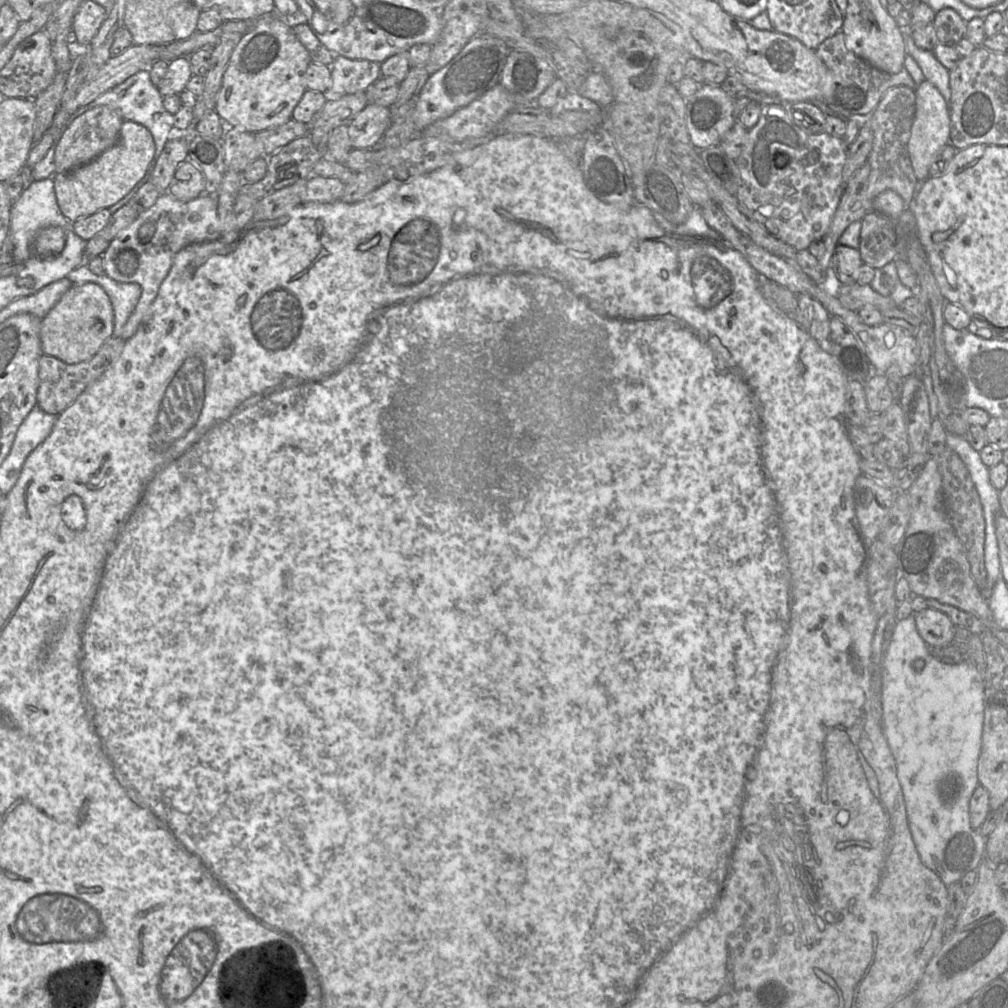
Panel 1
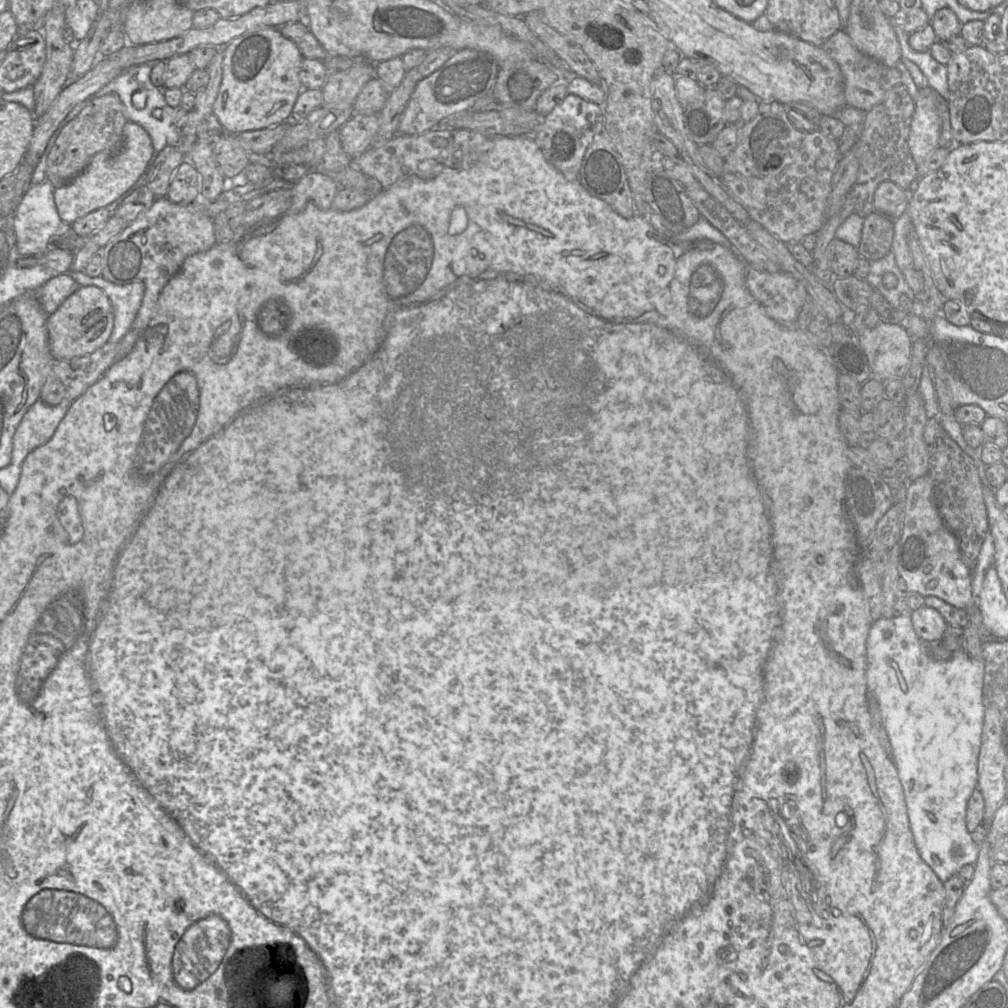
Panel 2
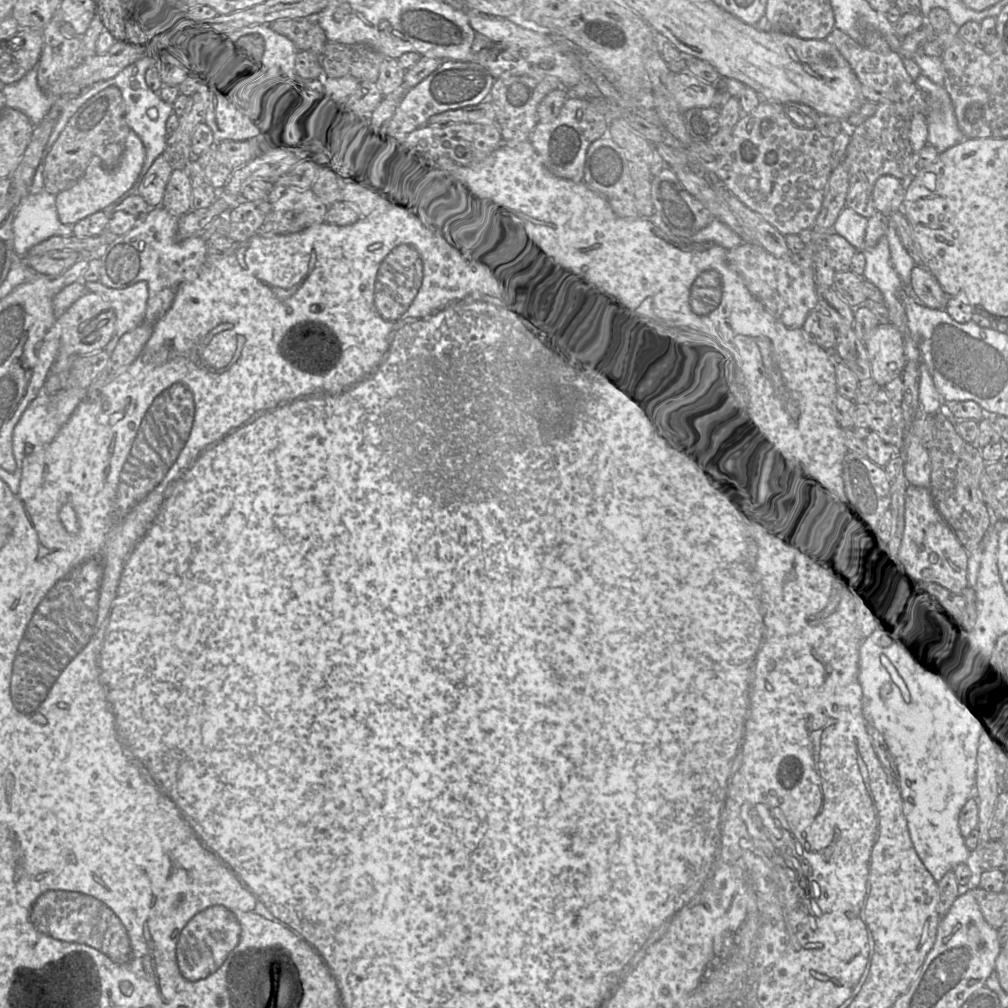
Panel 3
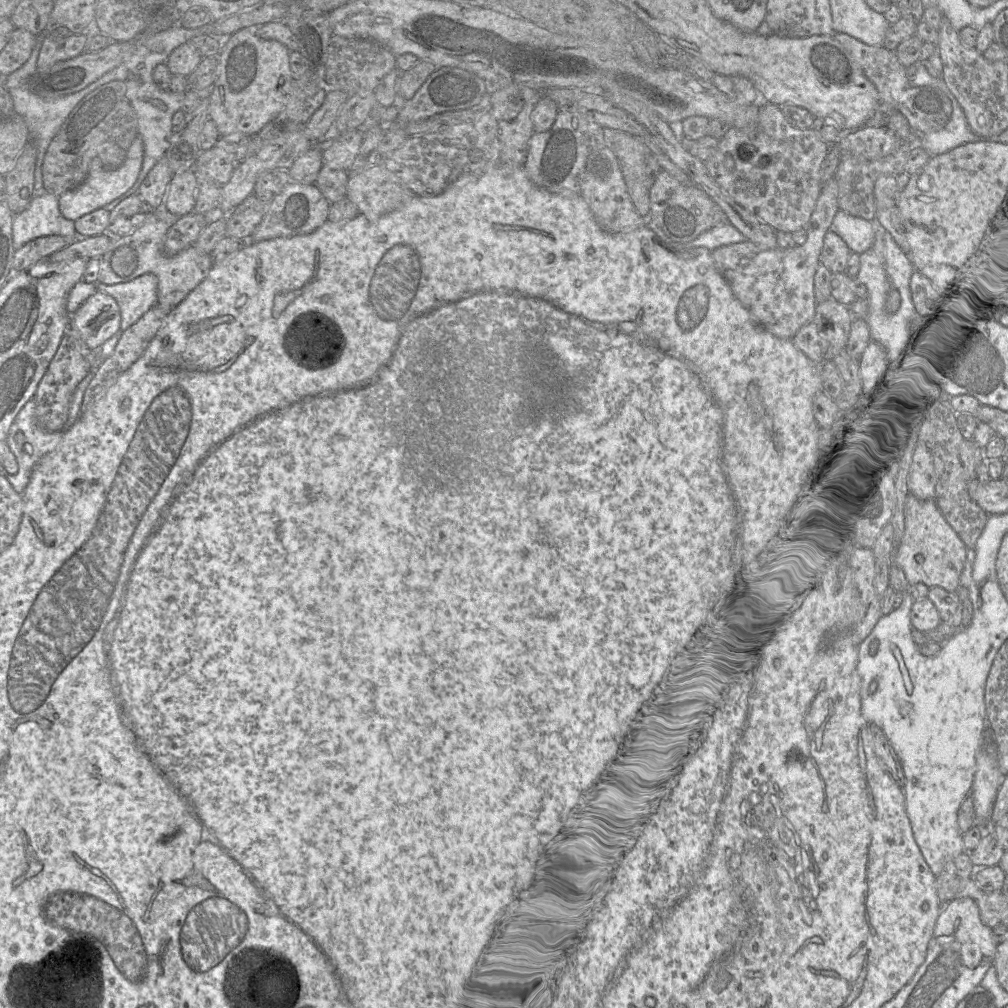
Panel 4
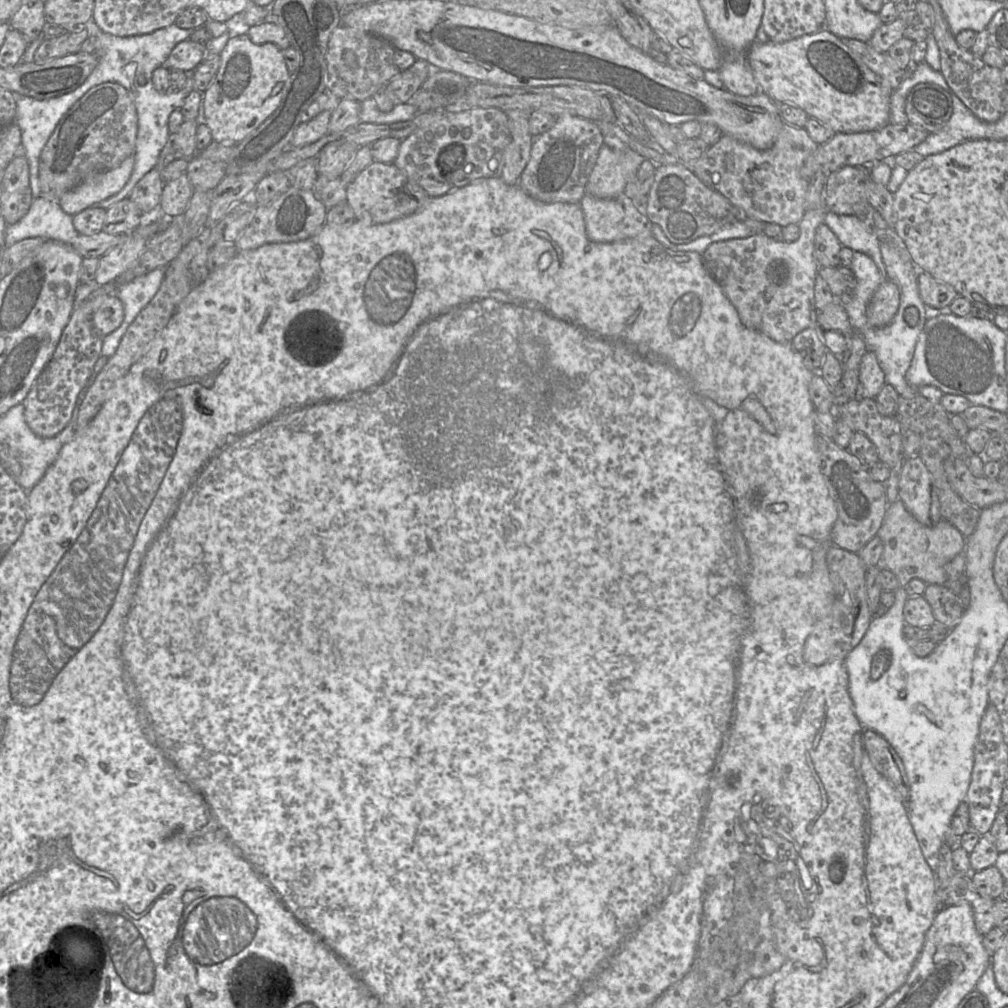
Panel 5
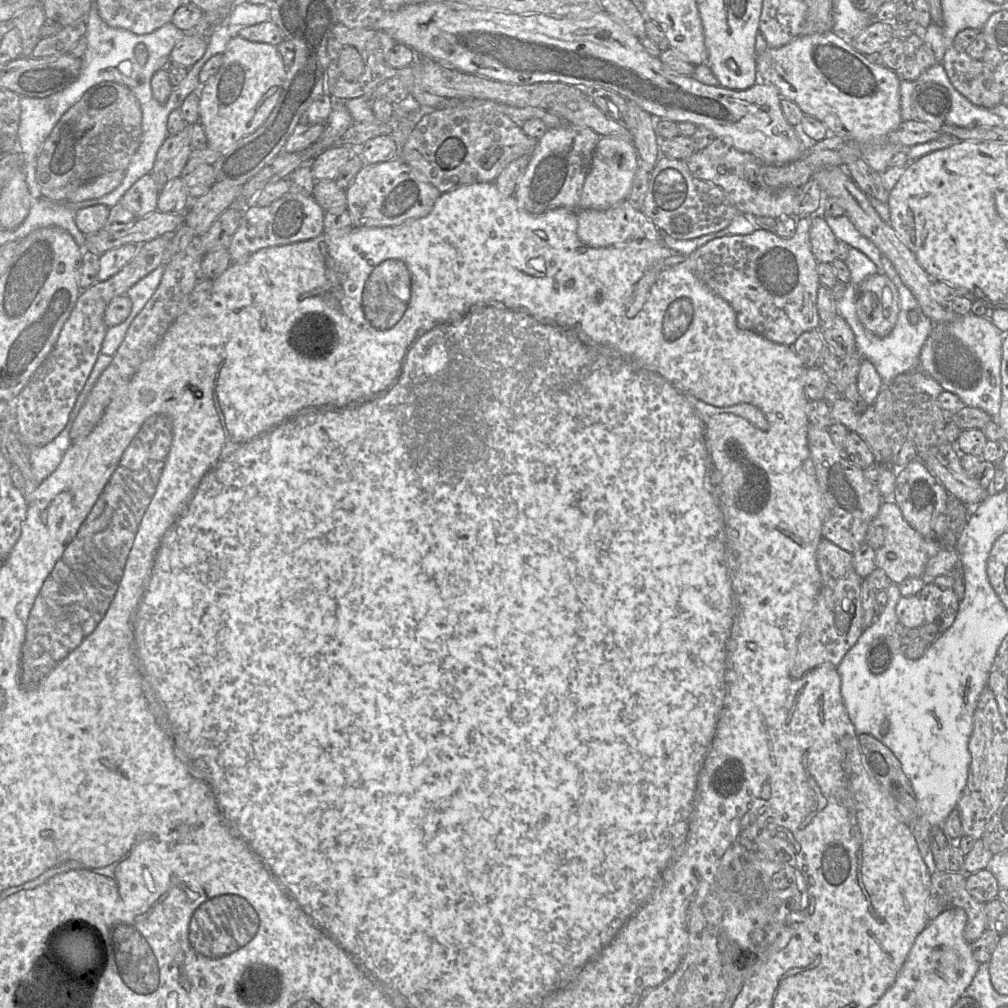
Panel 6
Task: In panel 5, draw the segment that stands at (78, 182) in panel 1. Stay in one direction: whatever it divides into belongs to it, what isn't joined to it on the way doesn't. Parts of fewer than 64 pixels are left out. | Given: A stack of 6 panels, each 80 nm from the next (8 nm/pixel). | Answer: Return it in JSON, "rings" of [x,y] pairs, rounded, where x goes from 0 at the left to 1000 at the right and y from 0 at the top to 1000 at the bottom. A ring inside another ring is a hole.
{"rings":[[[133,153],[127,155],[117,166],[94,172],[73,188],[62,193],[58,201],[66,212],[73,214],[119,190],[125,184],[133,166]]]}

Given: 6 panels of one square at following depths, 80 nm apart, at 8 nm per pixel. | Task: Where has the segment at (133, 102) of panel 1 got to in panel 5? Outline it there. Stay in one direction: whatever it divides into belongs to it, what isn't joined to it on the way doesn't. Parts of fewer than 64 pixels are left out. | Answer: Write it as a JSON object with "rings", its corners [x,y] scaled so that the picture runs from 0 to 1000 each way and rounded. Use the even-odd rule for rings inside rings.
{"rings":[[[129,62],[125,63],[122,68],[127,79],[127,86],[125,88],[133,100],[137,117],[137,130],[133,149],[133,166],[129,178],[122,188],[105,198],[93,201],[91,203],[92,206],[102,206],[107,208],[114,201],[127,196],[135,182],[145,172],[155,166],[158,154],[169,134],[167,127],[168,115],[173,109],[180,108],[184,97],[191,89],[191,78],[189,73],[187,73],[187,77],[182,87],[178,90],[159,92],[154,88],[151,80],[149,80],[148,83],[143,83],[142,85],[135,82],[135,63]]]}

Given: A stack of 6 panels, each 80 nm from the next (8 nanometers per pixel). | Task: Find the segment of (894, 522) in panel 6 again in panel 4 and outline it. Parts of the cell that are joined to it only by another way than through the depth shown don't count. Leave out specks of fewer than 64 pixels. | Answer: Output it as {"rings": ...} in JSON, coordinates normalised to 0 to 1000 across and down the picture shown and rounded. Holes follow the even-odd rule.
{"rings":[[[901,490],[897,500],[897,530],[890,543],[886,560],[893,563],[901,581],[916,578],[946,587],[952,580],[960,543],[938,518],[926,495],[914,496]]]}

